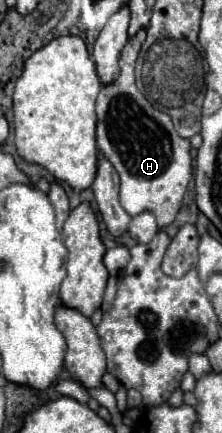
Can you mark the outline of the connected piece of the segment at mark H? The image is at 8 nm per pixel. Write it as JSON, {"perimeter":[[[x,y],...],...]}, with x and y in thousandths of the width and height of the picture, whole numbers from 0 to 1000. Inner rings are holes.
{"perimeter":[[[658,62],[586,85],[550,113],[532,182],[450,206],[432,229],[432,326],[441,344],[541,404],[541,473],[568,492],[604,501],[640,487],[685,487],[712,524],[748,524],[784,510],[802,483],[820,478],[820,455],[865,409],[865,358],[856,326],[811,316],[766,270],[694,252],[613,201],[604,145],[649,95]]]}

